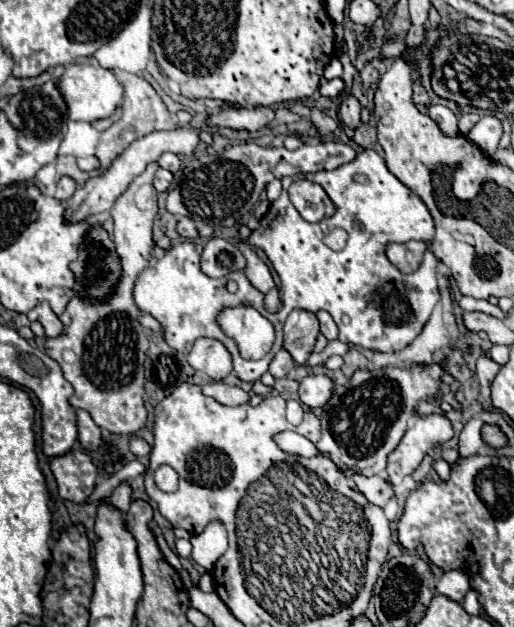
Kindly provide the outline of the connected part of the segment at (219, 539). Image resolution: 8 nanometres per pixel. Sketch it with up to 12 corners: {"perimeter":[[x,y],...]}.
{"perimeter":[[220,522],[190,538],[192,558],[206,572],[226,552],[228,540]]}

